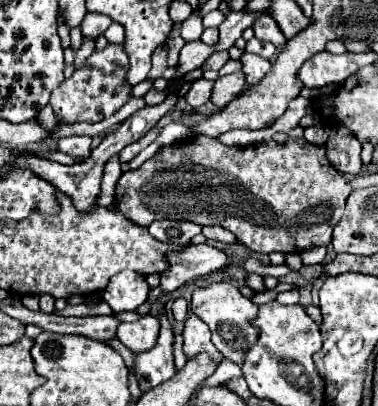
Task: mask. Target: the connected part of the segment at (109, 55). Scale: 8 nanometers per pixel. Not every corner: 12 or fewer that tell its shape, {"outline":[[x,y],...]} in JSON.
{"outline":[[124,44],[52,90],[60,124],[102,122],[130,98]]}

